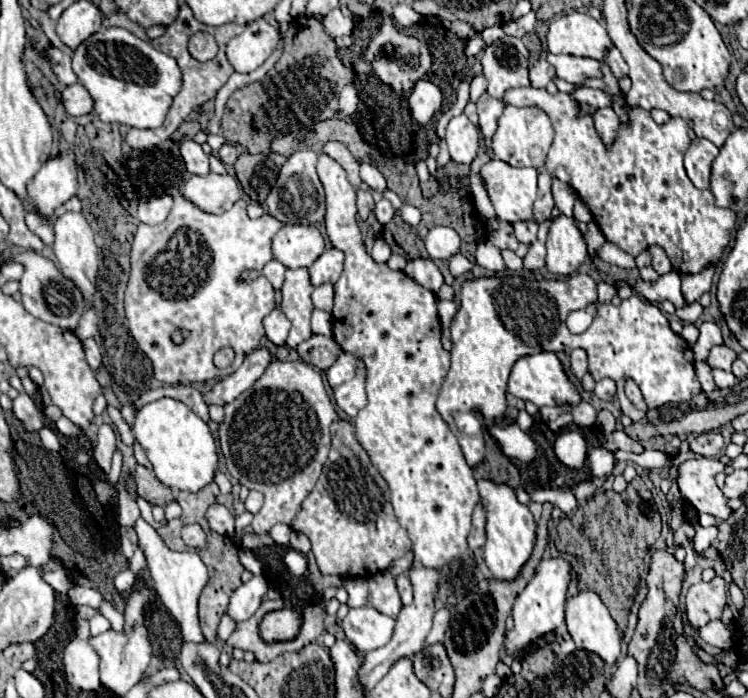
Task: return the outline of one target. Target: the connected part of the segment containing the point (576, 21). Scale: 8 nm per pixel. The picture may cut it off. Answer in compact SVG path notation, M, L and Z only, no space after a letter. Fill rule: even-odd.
M567 14L549 24L547 50L551 54L571 54L601 60L611 46L605 26L589 14Z

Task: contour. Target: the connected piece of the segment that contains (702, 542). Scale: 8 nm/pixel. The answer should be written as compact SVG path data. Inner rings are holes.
M699 526L697 528L697 532L695 532L695 550L697 552L703 552L703 550L707 550L709 546L711 546L711 542L717 538L717 526L709 526L709 528L703 528L703 526Z

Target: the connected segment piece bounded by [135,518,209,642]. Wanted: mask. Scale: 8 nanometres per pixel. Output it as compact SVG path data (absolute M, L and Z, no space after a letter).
M143 518L137 520L135 524L135 532L139 536L139 546L145 550L147 556L147 570L155 582L155 590L163 602L163 606L171 612L171 616L179 622L181 632L183 632L183 640L189 642L203 642L203 634L199 628L199 620L197 620L197 598L201 594L201 590L207 584L207 568L201 562L199 554L195 550L189 552L173 552L169 550L163 540L159 538L159 534L155 532L153 526L149 526Z

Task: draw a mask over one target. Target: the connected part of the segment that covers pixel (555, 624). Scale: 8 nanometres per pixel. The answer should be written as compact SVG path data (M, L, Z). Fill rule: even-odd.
M543 558L537 568L537 574L529 580L525 590L517 596L513 604L515 626L513 630L505 632L505 640L503 640L505 656L517 656L531 642L537 642L541 636L557 630L565 622L563 606L565 606L567 584L569 584L569 564L563 558Z

